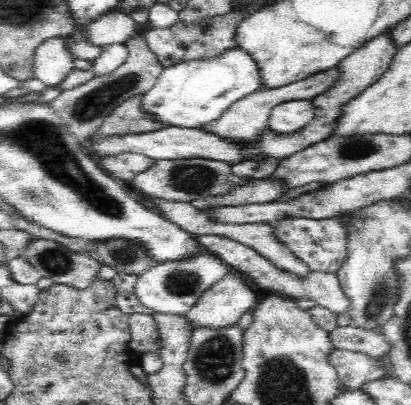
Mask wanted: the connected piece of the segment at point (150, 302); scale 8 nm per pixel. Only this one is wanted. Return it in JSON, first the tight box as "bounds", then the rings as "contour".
{"bounds":[135,251,231,316],"contour":[[[201,251],[199,255],[188,260],[156,264],[138,277],[135,292],[140,303],[154,314],[184,316],[204,291],[210,289],[231,270],[218,257]]]}

